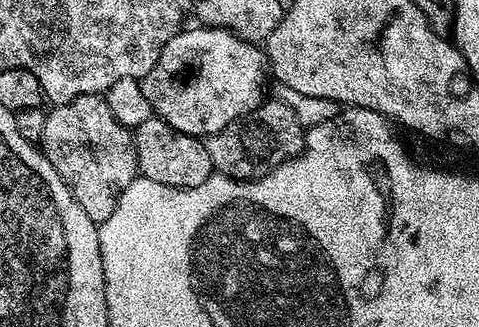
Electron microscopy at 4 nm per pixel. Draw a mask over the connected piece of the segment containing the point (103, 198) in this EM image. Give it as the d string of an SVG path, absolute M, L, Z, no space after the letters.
M85 94L54 105L47 112L45 134L41 134L39 144L53 170L61 174L81 210L89 214L96 226L117 210L121 194L139 175L132 129L121 126L121 122L113 118L113 110L109 110L102 95Z

